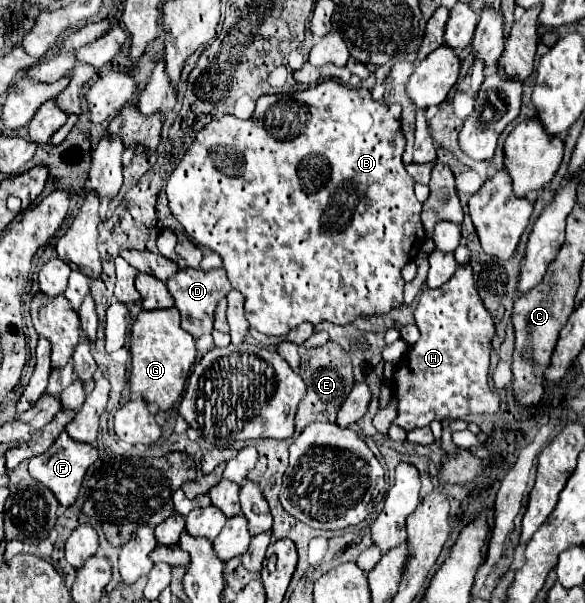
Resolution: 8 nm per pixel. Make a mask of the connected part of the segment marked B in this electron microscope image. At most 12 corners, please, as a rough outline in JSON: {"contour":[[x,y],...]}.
{"contour":[[402,107],[212,119],[170,211],[264,335],[402,305]]}

